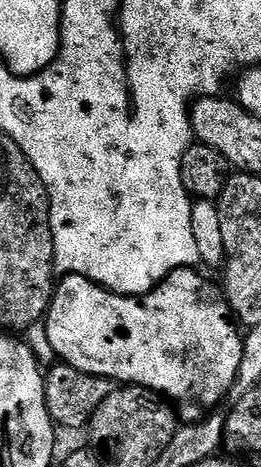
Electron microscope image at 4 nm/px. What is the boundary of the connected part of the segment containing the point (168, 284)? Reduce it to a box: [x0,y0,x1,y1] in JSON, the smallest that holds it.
[44,268,242,424]

